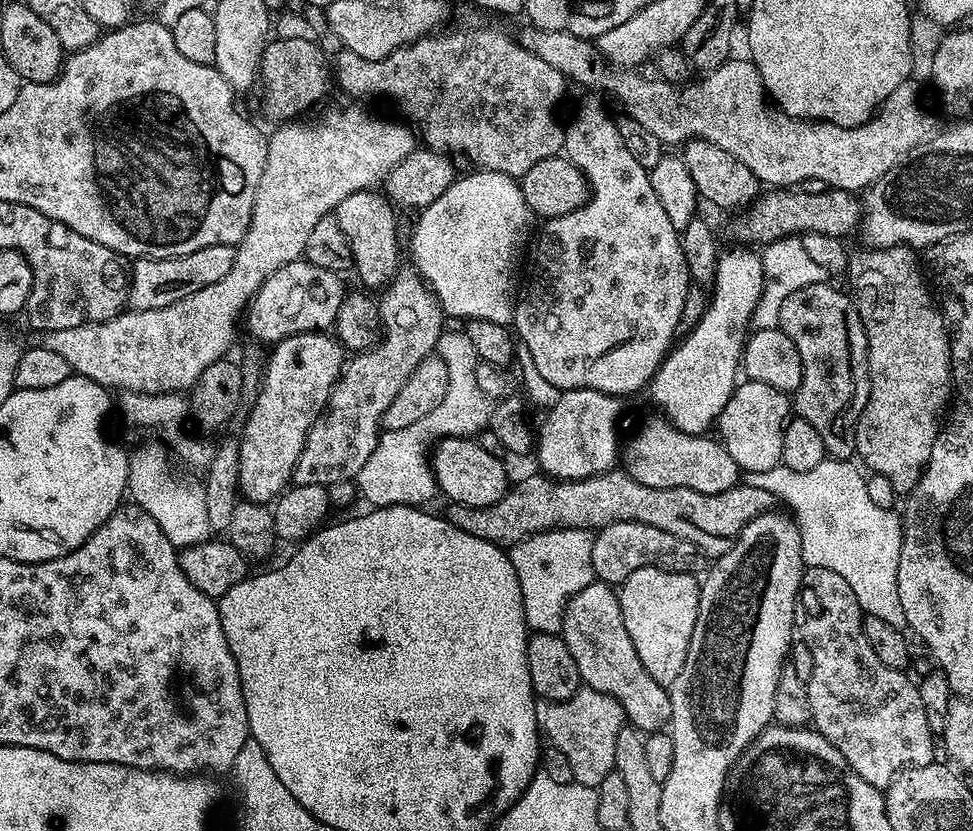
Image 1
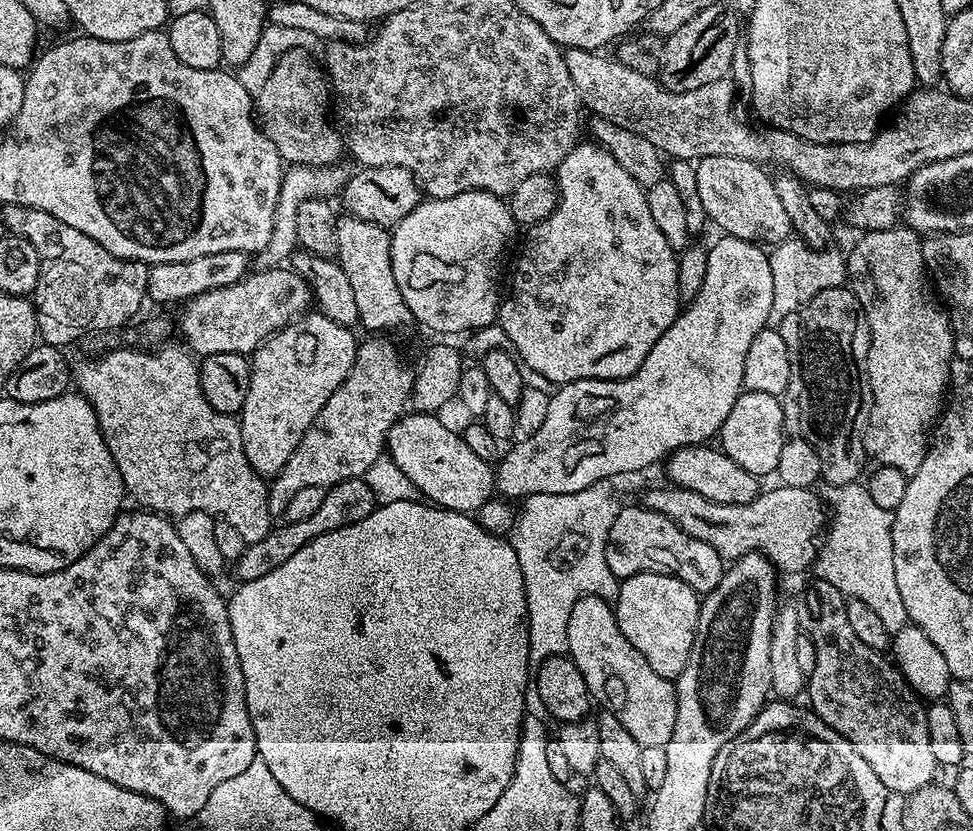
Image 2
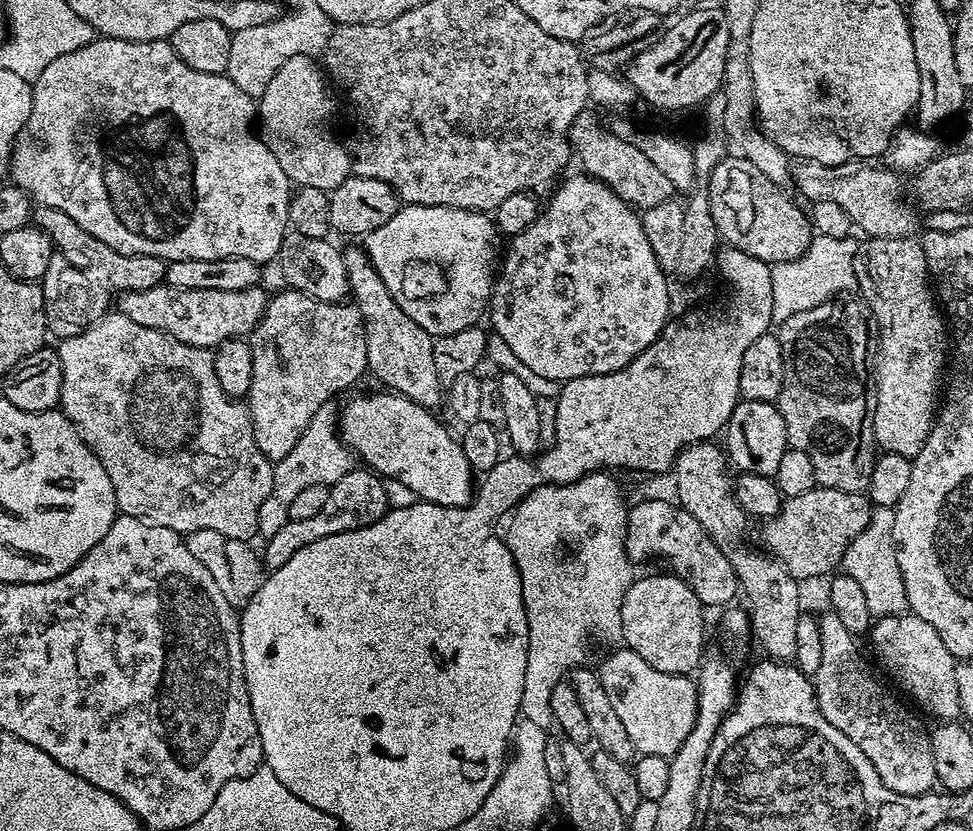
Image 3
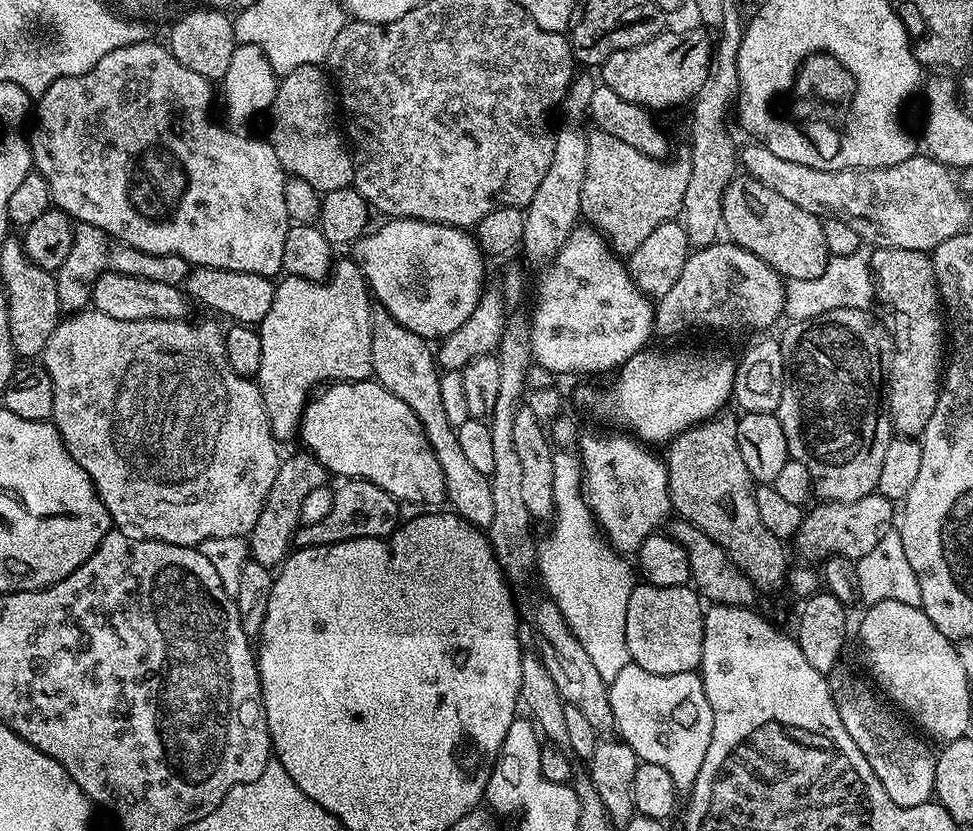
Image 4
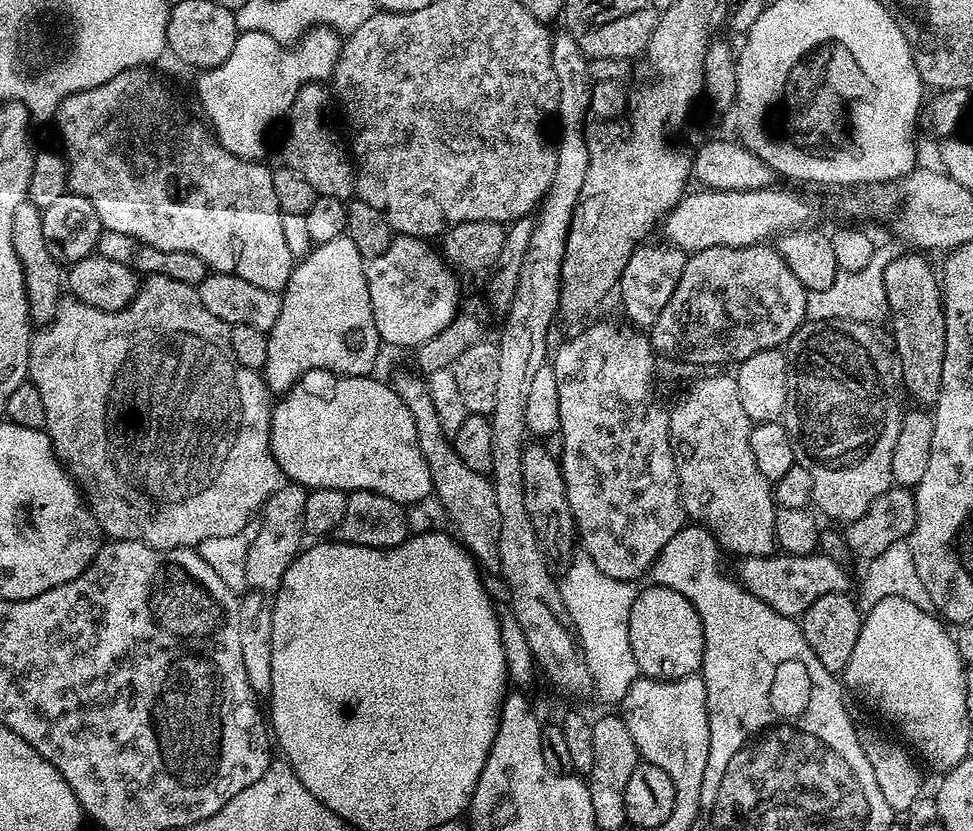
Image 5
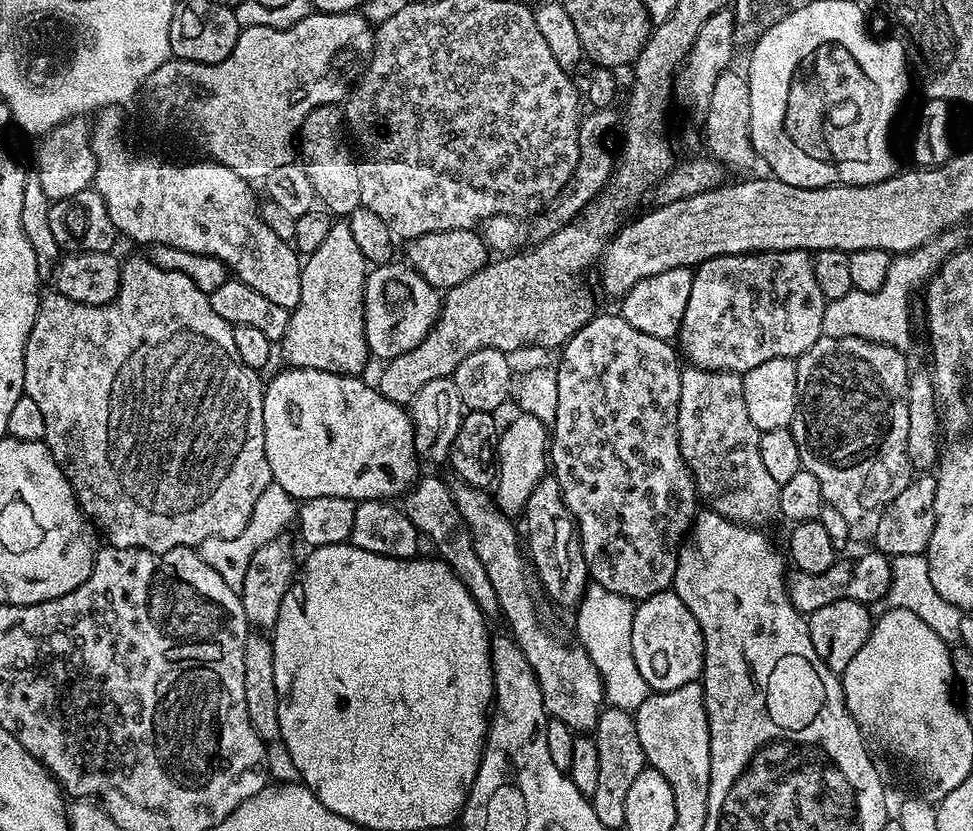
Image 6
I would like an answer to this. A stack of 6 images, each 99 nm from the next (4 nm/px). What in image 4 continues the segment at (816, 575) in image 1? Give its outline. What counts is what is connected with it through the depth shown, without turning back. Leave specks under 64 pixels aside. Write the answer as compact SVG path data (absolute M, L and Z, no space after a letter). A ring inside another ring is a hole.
M844 666L837 667L831 673L834 706L838 706L838 718L842 718L846 734L850 734L850 738L854 738L854 746L858 746L862 754L866 754L866 762L870 762L878 782L882 782L882 790L886 790L886 794L890 794L890 798L894 798L898 806L909 808L929 803L936 791L934 752L915 736L917 733L897 715L893 705L881 699L873 685L867 679L864 680L859 680L854 673L847 672Z

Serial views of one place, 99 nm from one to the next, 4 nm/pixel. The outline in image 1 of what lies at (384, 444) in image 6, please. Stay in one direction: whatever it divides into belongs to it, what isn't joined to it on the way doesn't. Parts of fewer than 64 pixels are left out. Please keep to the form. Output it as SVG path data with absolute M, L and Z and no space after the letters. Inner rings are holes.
M462 436L444 437L435 445L430 456L437 489L443 495L445 492L451 503L466 506L490 506L509 491L510 479L508 480L508 472L504 469L504 462L501 457L482 450L475 439Z

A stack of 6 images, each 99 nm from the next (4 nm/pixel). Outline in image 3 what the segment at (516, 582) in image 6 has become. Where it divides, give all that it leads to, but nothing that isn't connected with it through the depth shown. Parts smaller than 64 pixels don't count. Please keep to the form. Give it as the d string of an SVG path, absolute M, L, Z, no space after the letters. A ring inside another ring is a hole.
M345 247L343 254L350 300L358 306L364 323L368 372L376 375L384 383L381 385L397 396L405 396L410 402L429 410L439 409L442 385L432 345L434 337L422 330L422 326L418 326L418 322L414 322L414 318L398 306L398 302L394 302L394 294L386 290L386 282L382 282L378 270L374 270L372 260L363 247Z

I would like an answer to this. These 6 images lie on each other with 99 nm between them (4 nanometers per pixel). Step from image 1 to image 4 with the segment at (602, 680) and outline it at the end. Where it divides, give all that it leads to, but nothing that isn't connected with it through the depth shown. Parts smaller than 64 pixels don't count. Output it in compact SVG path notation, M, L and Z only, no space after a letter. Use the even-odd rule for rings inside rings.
M629 662L622 666L618 678L614 678L614 682L609 684L608 697L610 710L614 710L618 718L619 735L630 738L632 749L638 759L646 764L662 766L662 770L666 770L670 778L674 778L677 793L691 793L698 778L698 770L702 770L702 758L706 758L706 750L710 750L710 734L714 734L714 710L710 706L710 698L706 698L704 679L699 671L650 674L650 670L642 670L642 666Z

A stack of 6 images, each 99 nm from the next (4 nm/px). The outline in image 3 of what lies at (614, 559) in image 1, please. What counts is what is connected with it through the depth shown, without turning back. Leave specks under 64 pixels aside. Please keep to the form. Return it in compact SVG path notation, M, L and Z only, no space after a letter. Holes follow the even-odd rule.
M644 500L628 508L628 525L624 527L624 546L628 559L639 562L661 556L672 567L669 568L671 575L686 582L705 609L723 609L731 605L735 601L732 599L738 596L738 581L730 562L726 562L726 554L718 550L694 514L669 500Z

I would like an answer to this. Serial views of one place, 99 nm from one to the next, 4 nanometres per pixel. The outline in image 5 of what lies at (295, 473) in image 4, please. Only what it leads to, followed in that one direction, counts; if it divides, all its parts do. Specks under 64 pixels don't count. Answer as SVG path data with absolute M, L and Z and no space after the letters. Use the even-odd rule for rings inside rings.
M284 482L264 504L256 524L256 537L254 542L250 542L250 550L246 554L246 585L251 591L275 594L280 589L286 570L290 570L300 555L305 543L303 540L306 540L304 515L307 497L308 492L301 484Z

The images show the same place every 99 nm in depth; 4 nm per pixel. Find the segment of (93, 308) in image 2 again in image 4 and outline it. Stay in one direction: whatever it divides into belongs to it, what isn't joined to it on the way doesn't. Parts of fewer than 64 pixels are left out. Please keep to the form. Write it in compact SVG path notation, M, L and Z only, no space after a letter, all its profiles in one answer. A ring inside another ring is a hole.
M77 223L73 227L74 242L70 246L70 254L66 262L54 273L58 286L60 311L64 314L75 314L85 311L92 299L92 284L104 272L121 272L134 278L146 278L150 282L166 282L166 286L183 285L188 277L190 265L186 258L178 258L178 254L150 254L146 250L138 250L129 244L114 240L98 226Z

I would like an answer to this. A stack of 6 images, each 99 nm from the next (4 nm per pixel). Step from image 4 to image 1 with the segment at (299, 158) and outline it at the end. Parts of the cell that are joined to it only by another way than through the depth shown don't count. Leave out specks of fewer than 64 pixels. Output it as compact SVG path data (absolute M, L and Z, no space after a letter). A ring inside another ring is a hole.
M272 38L264 46L260 55L259 87L264 87L264 112L275 122L292 122L303 114L307 108L312 108L324 96L324 91L330 84L330 64L324 61L324 52L316 45L315 39L306 38Z

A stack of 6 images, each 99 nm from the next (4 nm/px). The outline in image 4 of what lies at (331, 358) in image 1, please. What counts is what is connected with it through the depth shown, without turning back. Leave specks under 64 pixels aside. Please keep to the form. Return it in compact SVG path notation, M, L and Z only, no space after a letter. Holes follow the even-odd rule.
M352 258L337 259L327 280L307 280L285 275L276 284L274 302L270 302L270 311L258 326L262 342L262 366L254 379L260 386L270 430L277 441L283 442L291 436L293 439L299 433L304 405L314 390L329 382L366 380L372 376L373 311L374 302L370 297L368 281Z

